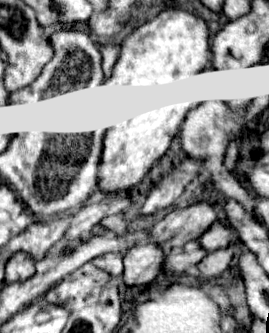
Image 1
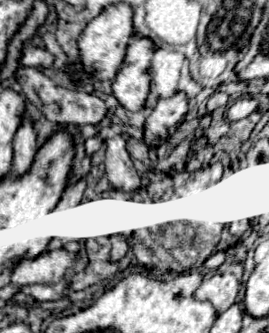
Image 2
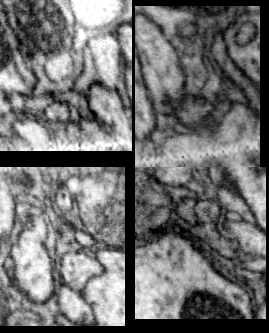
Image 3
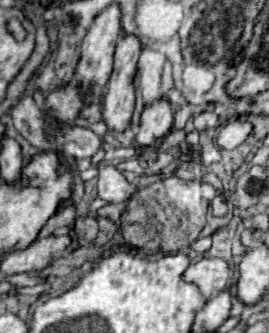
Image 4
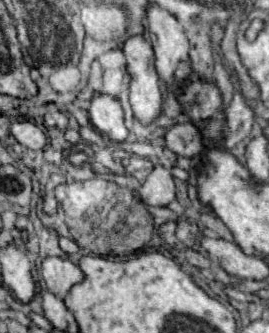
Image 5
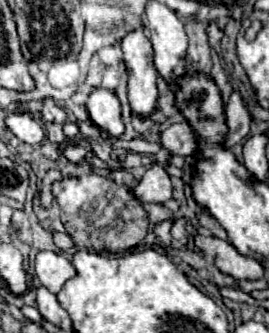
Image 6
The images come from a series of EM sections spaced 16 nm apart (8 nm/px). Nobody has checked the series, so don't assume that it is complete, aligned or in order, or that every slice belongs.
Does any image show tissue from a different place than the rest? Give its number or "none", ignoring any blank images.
1

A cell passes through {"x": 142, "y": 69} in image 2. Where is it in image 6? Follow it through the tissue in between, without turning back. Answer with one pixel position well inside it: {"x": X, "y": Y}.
{"x": 136, "y": 48}

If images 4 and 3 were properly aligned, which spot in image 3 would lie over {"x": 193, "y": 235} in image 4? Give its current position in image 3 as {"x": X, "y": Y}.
{"x": 92, "y": 230}

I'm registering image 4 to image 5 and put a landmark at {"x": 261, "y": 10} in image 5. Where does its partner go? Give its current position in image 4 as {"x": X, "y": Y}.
{"x": 10, "y": 10}

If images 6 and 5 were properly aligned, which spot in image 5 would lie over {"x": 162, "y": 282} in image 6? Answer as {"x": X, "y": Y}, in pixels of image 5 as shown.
{"x": 168, "y": 284}

